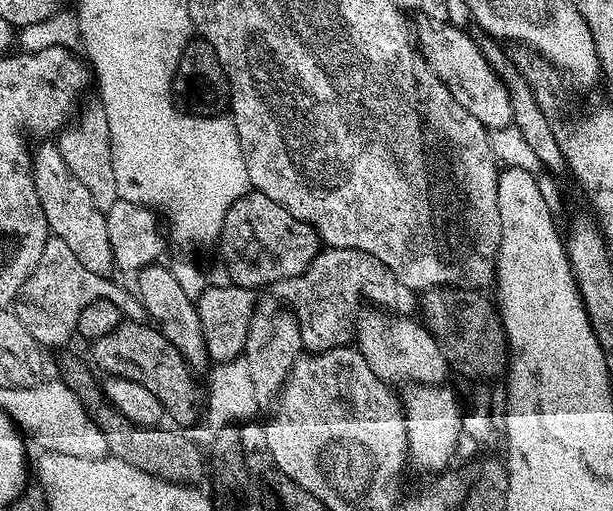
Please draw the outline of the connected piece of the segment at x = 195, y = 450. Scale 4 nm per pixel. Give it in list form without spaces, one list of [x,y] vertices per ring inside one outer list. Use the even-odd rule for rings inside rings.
[[[70,359],[62,367],[61,378],[78,395],[80,402],[89,408],[91,418],[103,431],[107,438],[109,454],[120,461],[128,461],[128,465],[136,465],[136,469],[144,469],[144,473],[152,473],[169,483],[183,485],[201,484],[202,474],[207,474],[208,459],[202,456],[202,451],[189,439],[189,434],[178,429],[165,431],[162,425],[138,426],[122,416],[117,408],[104,401],[103,388],[99,380],[94,380],[95,372],[85,367],[78,359]],[[182,434],[182,435],[181,435]]]

